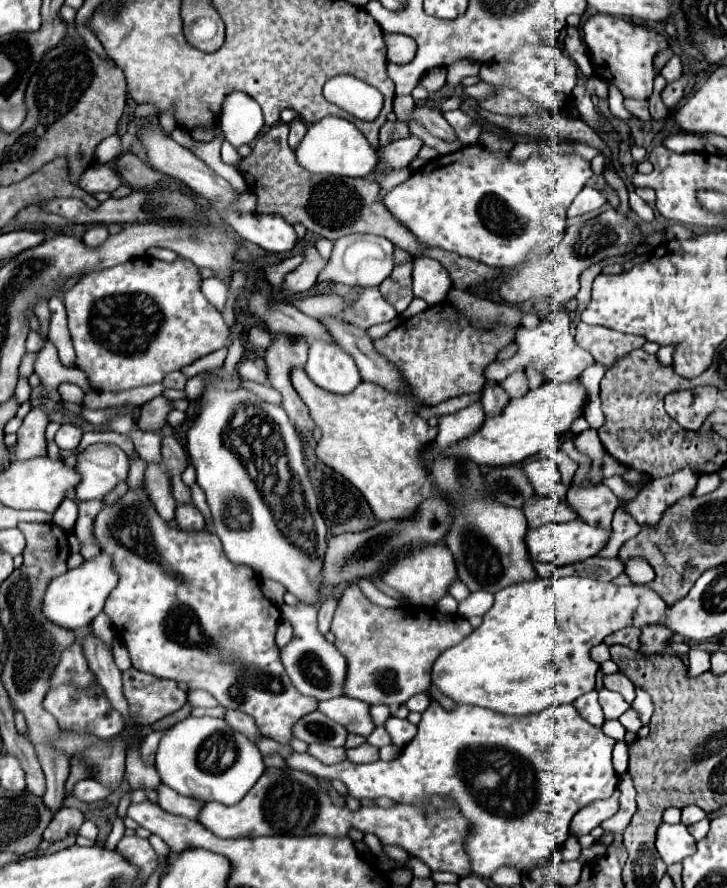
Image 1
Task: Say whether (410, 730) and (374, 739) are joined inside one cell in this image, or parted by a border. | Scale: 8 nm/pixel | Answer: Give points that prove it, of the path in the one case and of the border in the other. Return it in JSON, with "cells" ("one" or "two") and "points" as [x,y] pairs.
{"cells":"two","points":[[385,724],[386,729],[388,730],[390,737],[392,738],[392,744]]}

